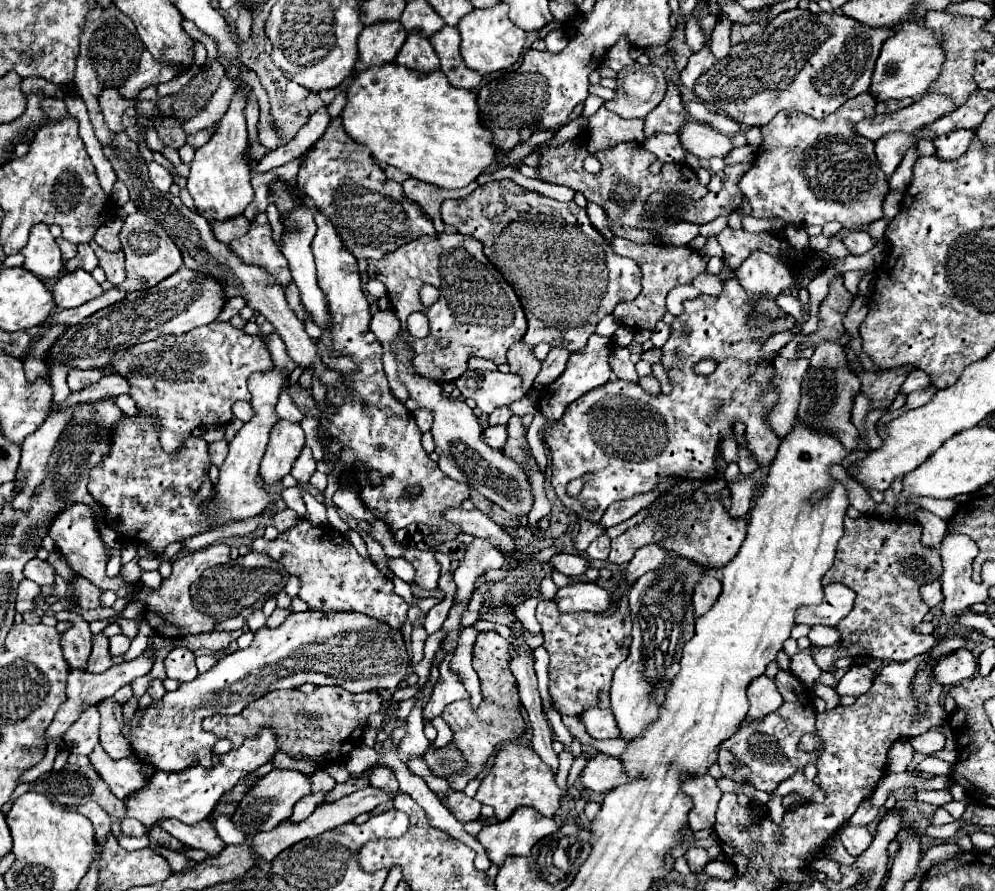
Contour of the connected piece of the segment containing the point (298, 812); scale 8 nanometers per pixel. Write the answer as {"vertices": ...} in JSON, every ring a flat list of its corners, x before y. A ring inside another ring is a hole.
{"vertices":[[312,793,312,795,308,795,308,799,300,799,300,801,294,805,294,811,292,811,292,815,288,817,288,821,290,821,290,823,300,823,300,821,304,821,304,819,318,807,320,801,324,801,324,793]]}

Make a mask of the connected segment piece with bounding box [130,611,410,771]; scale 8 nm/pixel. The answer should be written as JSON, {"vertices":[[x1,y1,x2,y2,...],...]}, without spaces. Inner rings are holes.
{"vertices":[[304,611,304,613,290,613,288,619,278,625,276,629,262,627,248,649,238,649,216,663,210,671,198,675,194,681,180,683,180,687,172,693,166,693,158,705,154,705,154,713,144,713,138,729,138,717,132,719,132,749,144,761,154,765,162,771,182,771,192,763,200,763,208,767,212,747,218,741,214,733,206,733,202,729,202,719,224,713,236,715,252,701,260,699,268,691,276,689,296,689,302,683,314,685,338,685,348,689,350,693,364,693,372,689,388,689,394,691,408,675,408,651,398,629,388,627,386,623,378,623,378,619,356,615,356,613,320,613,320,611]]}

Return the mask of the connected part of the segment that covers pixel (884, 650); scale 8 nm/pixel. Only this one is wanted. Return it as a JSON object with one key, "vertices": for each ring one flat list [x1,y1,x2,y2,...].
{"vertices":[[872,515,844,519,844,535,838,541,838,551,832,569,822,577,822,585,840,581,856,593,854,609,837,625,846,651,818,651,816,665,822,671,834,671,832,663,840,657,876,657,882,661,910,661,934,647,932,635,920,635,912,629,928,613,918,589,924,583,936,581,942,575,940,555,920,543,922,527,904,521,880,521]]}

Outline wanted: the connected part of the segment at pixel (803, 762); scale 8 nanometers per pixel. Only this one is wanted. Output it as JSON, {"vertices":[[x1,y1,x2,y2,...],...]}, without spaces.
{"vertices":[[779,671,774,682,778,687,784,703,778,711,768,713,764,719,744,719,738,727,738,731,720,743,722,749,732,751,744,765,748,765,752,769,748,781,762,791,774,791,778,787,780,781,788,779,790,775,794,775,796,771,804,769,810,761,816,761,818,751,806,753,798,749,800,737,814,731,814,723,816,723,816,711,814,711,814,703,812,703,812,695,808,693,808,689,804,689,802,681,798,681,798,677,794,677,790,671]]}

